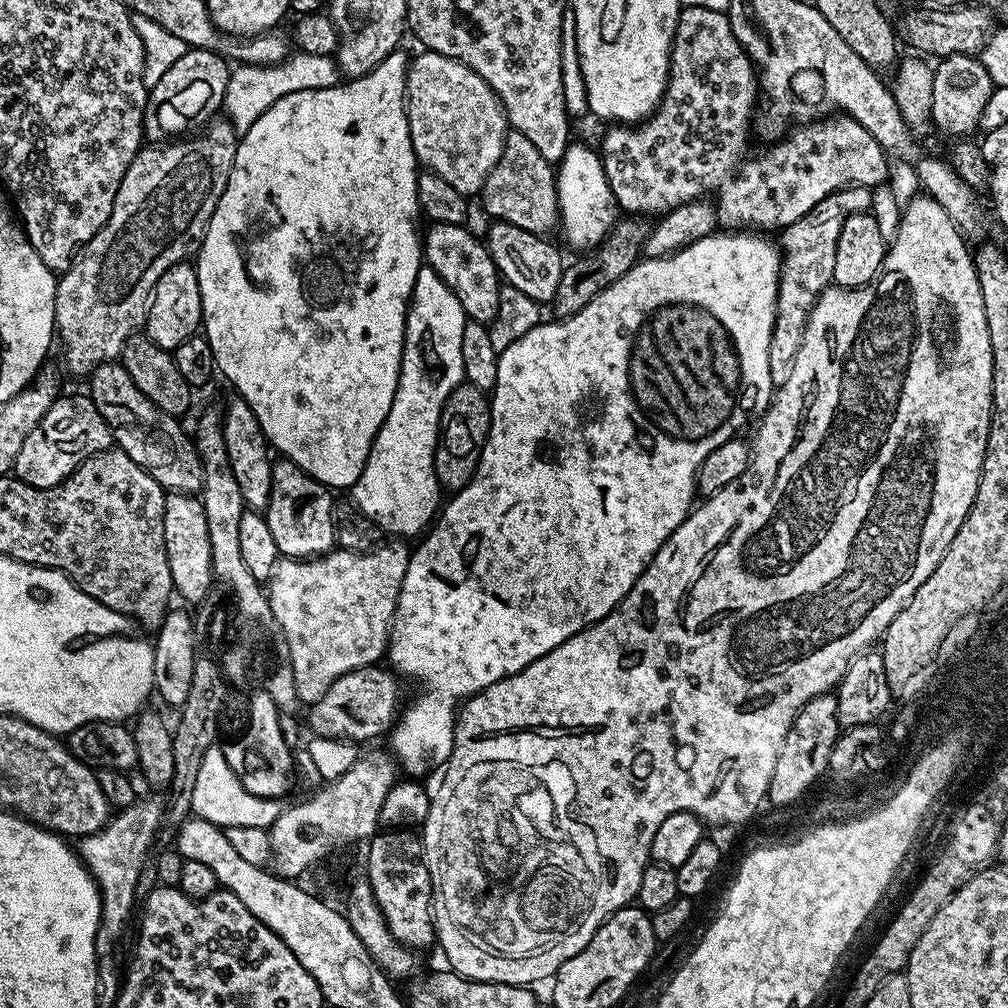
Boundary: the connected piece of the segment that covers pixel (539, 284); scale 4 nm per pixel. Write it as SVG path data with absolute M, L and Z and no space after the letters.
M493 221L490 226L484 240L498 273L507 285L518 289L527 297L534 298L536 303L551 303L555 299L558 284L566 267L559 250L547 237L531 234L512 223Z

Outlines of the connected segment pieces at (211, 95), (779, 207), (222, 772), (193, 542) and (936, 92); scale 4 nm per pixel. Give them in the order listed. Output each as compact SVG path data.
M188 48L150 88L144 111L144 140L164 142L203 129L221 111L229 71L229 61L220 53L205 48Z
M702 6L681 7L676 36L672 40L668 89L664 91L659 108L635 126L609 127L612 129L604 136L604 173L617 205L623 211L625 208L628 214L659 218L665 212L673 212L678 206L707 197L712 194L708 192L720 188L714 203L716 222L721 229L783 230L798 222L798 218L810 214L810 210L830 194L849 186L875 189L889 179L890 156L884 151L877 133L866 130L866 126L843 114L795 127L786 138L768 146L770 148L761 156L740 164L748 152L748 127L749 130L753 127L757 108L758 72L738 42L727 15Z
M215 744L206 750L200 771L198 771L194 794L192 794L192 811L195 817L210 821L226 830L234 826L258 826L268 829L277 820L282 806L277 799L268 800L250 794L242 786L241 780L234 774L234 770L230 769L223 747Z
M168 492L165 495L162 534L166 538L166 558L175 595L189 600L192 606L199 605L214 585L210 534L206 527L206 510L199 495L187 492Z
M946 56L935 65L931 123L951 138L968 138L980 127L983 110L990 102L994 85L986 66L976 56Z

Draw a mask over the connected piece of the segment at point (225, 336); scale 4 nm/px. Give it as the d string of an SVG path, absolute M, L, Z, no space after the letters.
M397 50L390 53L378 66L374 66L372 72L367 72L364 76L358 76L344 82L348 84L341 83L335 88L298 90L298 94L286 94L286 98L278 98L278 102L274 102L274 106L270 106L270 110L263 112L258 118L258 122L254 122L254 126L250 126L250 130L246 130L239 137L236 153L234 154L234 162L230 170L230 178L226 182L226 190L222 190L222 198L218 198L218 206L210 218L208 229L204 235L204 242L200 245L200 251L194 260L194 267L198 274L198 286L202 294L202 310L204 311L202 332L210 342L210 350L214 350L217 373L221 377L224 375L240 391L237 392L239 399L247 402L250 410L254 410L254 414L262 426L264 436L268 439L269 445L275 451L277 448L280 451L279 455L283 459L292 460L299 468L306 470L306 474L310 474L319 484L324 484L330 490L337 490L336 488L348 490L355 484L356 479L360 477L362 470L366 466L366 458L370 454L374 438L378 434L382 422L386 422L386 418L390 414L390 406L394 402L394 394L398 390L400 363L402 362L402 350L404 349L404 331L408 321L408 306L412 299L412 291L416 285L416 279L418 278L418 270L422 266L422 232L421 229L416 229L415 224L416 216L418 217L418 213L421 211L419 198L416 197L418 161L410 142L408 105L406 103L409 63L409 53L406 54L404 50Z

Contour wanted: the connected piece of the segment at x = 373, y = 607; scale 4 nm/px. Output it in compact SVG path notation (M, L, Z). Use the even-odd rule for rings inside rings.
M381 543L370 552L333 550L324 556L306 560L281 558L276 563L274 574L266 581L266 591L279 635L286 638L292 655L296 698L301 705L316 704L342 674L379 665L385 659L392 617L396 615L398 594L406 578L410 555L410 548L404 545L407 543L392 543L396 544Z

